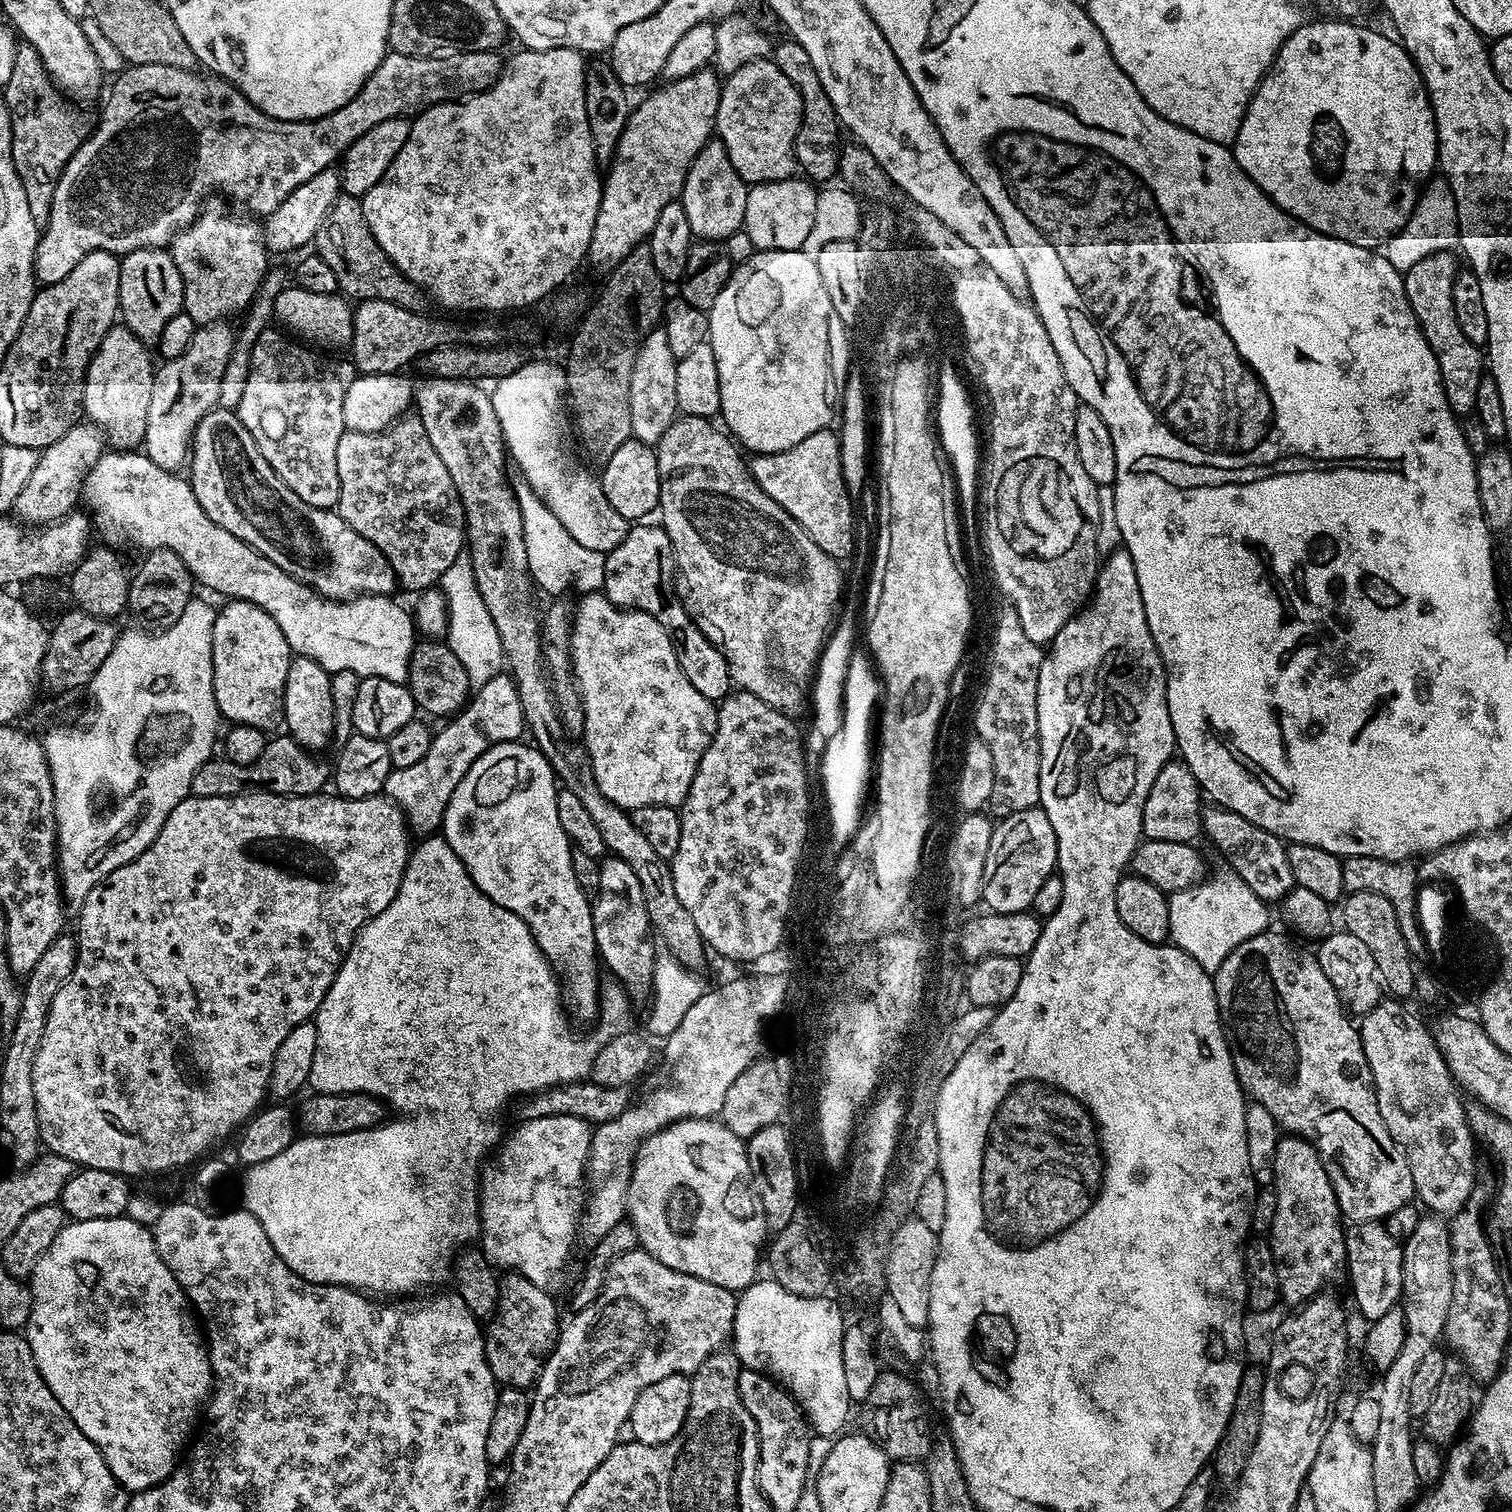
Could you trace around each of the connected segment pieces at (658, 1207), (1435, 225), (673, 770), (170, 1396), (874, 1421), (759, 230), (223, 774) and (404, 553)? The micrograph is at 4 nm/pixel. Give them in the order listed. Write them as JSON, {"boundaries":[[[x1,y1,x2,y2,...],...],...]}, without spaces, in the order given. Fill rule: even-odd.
{"boundaries":[[[716,1118,680,1120,677,1124,672,1124,658,1134,654,1134,642,1145,636,1155,636,1165,632,1171,627,1219,634,1226,639,1247,654,1258,658,1258,658,1262,670,1266,670,1270,678,1270,682,1274,690,1274,694,1278,702,1278,706,1282,714,1282,714,1286,728,1288,734,1293,739,1293,757,1279,756,1271,760,1268,760,1247,764,1244,764,1235,769,1235,770,1232,768,1217,764,1215,762,1202,758,1198,758,1190,754,1186,745,1141,741,1140,739,1136,735,1136,723,1122]],[[1436,174,1429,179,1426,187,1421,191,1410,218,1384,243,1382,251,1386,262,1390,262,1394,270,1403,274,1410,270,1410,266,1422,262,1422,258,1430,254,1452,252,1457,247,1459,239,1460,227,1454,194,1443,175]],[[590,592,579,597,572,617,572,679,574,692,580,696,579,711,582,713,582,733,584,732,584,748,588,751,588,764,592,767,591,783,612,804,619,808,631,810,657,804,667,808,679,809,683,804,686,794,690,794,690,782,694,782,694,774,698,770,698,762,702,762,702,754,708,749,708,743,716,733,716,709,717,705,711,700,702,698,694,686,690,686,690,678,682,674,682,666,676,657,676,647,672,644,662,622,645,612,638,612,630,608,621,607,609,602,608,597,600,592]],[[123,1215,114,1218,98,1218,97,1220,72,1220,65,1223,58,1238,54,1238,50,1250,46,1250,46,1254,42,1256,42,1262,38,1262,38,1266,32,1271,30,1277,32,1309,26,1325,26,1339,46,1386,50,1386,54,1398,58,1398,62,1410,66,1410,66,1414,70,1414,70,1418,74,1418,74,1426,78,1426,78,1430,82,1430,82,1434,86,1434,86,1438,90,1438,90,1442,94,1442,94,1446,102,1454,106,1466,112,1471,116,1481,129,1493,135,1494,152,1488,156,1484,161,1484,176,1469,177,1463,201,1419,202,1409,212,1395,214,1381,205,1333,202,1331,197,1317,190,1314,190,1305,182,1286,177,1282,171,1268,160,1256,160,1251,156,1248,155,1235,149,1229,147,1232,138,1221,128,1219,127,1215]],[[881,1371,874,1382,870,1394,862,1401,864,1408,863,1431,871,1436,880,1449,893,1462,920,1462,932,1448,934,1433,928,1421,928,1408,924,1396,916,1389,912,1380,907,1380,900,1372]],[[796,179,749,187,742,231,750,234,753,249,762,252,794,252,803,249,806,237,810,234,810,226,814,226,817,189,807,179]],[[287,734,272,736,268,745,258,754,258,758,249,764,239,764,227,758,213,758,207,760,198,770,192,779,191,795,202,798,226,798,227,796,245,796,251,792,269,792,275,796,315,796,325,791,324,783,327,785,330,780,329,761,319,760,317,753,312,750,305,750]],[[405,414,386,430,374,434,344,431,342,438,338,438,338,486,340,486,340,492,336,511,348,526,353,527,358,534,361,534,367,541,373,542,374,546,382,551,396,574,397,583,402,588,414,590,416,594,431,589,439,581,440,576,461,557,466,546,463,508,454,490,454,482,450,482,450,474,446,471,442,458,438,458,438,453,434,451,430,437,426,434,426,426,422,426,419,415]]]}

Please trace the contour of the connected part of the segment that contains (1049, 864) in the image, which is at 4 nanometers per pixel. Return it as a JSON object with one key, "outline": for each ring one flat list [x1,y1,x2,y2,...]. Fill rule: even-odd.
{"outline":[[1039,806,1018,810,1018,814,1003,817,992,829,990,854,986,854,986,870,980,891,982,904,988,907,985,909,989,913,1029,911,1042,882,1056,871,1056,839,1050,818,1046,818]]}

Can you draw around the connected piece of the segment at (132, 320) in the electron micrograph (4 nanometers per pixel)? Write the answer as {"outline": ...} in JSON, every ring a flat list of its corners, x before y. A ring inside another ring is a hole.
{"outline":[[143,248,127,253,120,262,120,310,123,327,145,342,159,341,166,322,184,306,182,274,171,251,164,248]]}

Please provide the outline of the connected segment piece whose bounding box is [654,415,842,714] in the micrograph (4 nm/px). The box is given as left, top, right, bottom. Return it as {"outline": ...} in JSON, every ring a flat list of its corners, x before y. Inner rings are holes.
{"outline":[[681,415,666,430,666,434,662,434,662,438,654,446,658,458,658,474,660,475,658,520,672,543,672,558,679,579,680,576,684,579,685,586,694,596,698,612,705,620,703,623,709,629,714,628,720,636,718,642,728,663,733,685,737,689,762,698,762,702,774,706,774,710,785,714,796,714,803,704,805,707,809,703,813,677,816,674,821,649,826,643,830,625,841,607,842,568,835,558,826,554,826,550,822,550,818,546,818,542,814,542,814,538,810,538,810,534,806,534,806,530,802,530,802,526,798,526,798,522,794,522,794,518,790,518,790,514,786,514,786,510,782,510,782,506,778,506,778,502,774,502,774,498,770,498,770,494,766,494,766,490,762,490,762,486,758,486,746,460,740,457,742,455,741,449,734,443,733,437,719,427,716,429,712,423,711,419,703,416]]}

